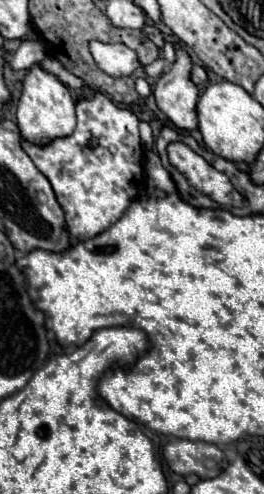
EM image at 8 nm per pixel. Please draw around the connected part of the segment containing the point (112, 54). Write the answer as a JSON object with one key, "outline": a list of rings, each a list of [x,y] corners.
{"outline":[[[91,42],[91,54],[103,72],[109,76],[121,76],[121,54],[127,54],[127,46]]]}

